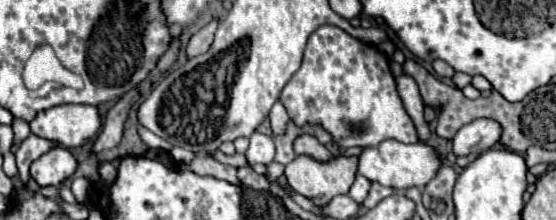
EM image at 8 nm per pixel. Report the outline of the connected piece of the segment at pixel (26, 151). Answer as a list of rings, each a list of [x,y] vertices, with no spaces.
[[[30,135],[28,139],[22,141],[20,149],[16,151],[16,163],[18,163],[18,169],[20,169],[20,179],[24,183],[28,183],[30,175],[28,175],[28,169],[30,169],[30,163],[34,159],[38,159],[42,153],[50,151],[52,147],[56,147],[58,143],[56,141],[48,141],[48,139],[42,139],[38,135]]]

